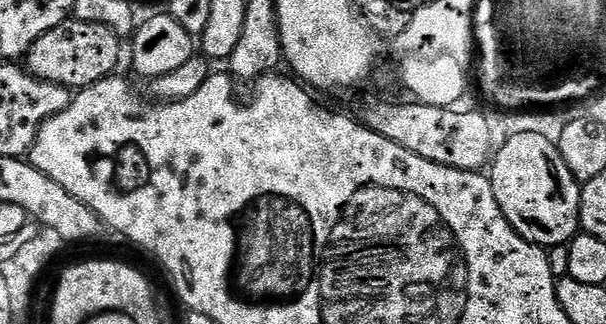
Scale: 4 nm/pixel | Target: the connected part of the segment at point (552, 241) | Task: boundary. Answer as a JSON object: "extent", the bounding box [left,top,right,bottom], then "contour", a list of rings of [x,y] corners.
{"extent":[488,133,582,249],"contour":[[[539,133],[517,134],[496,151],[488,167],[488,178],[492,185],[492,193],[496,193],[496,205],[500,205],[512,229],[520,233],[520,237],[524,237],[529,243],[549,249],[569,244],[570,240],[579,234],[578,214],[582,189],[578,180],[572,177],[572,173],[564,165],[557,143],[540,137]]]}

